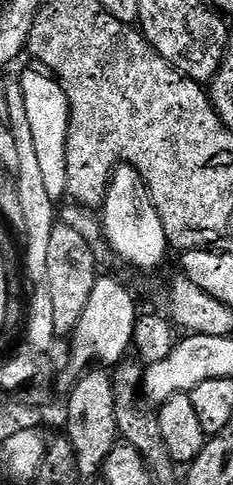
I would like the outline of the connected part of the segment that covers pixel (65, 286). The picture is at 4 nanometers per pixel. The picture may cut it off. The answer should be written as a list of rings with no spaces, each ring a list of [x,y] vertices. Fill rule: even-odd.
[[[58,221],[52,229],[52,237],[49,238],[48,268],[55,333],[58,337],[73,336],[76,325],[80,325],[80,317],[84,317],[84,308],[88,306],[92,285],[96,285],[100,277],[100,264],[88,241],[84,241],[84,237],[80,237],[80,233],[72,229],[72,225]]]

